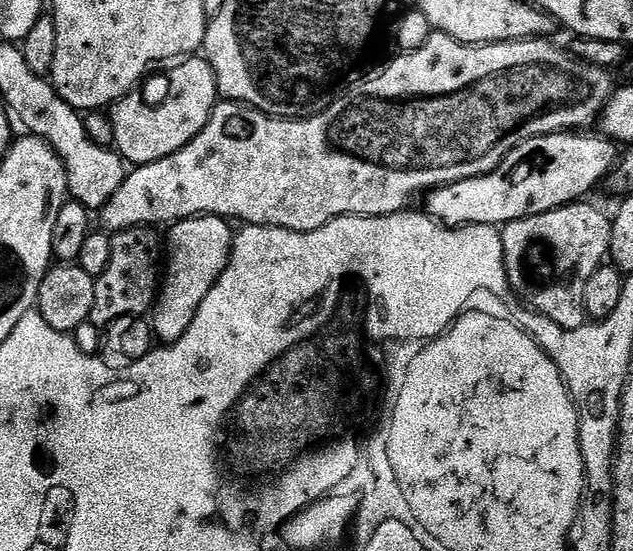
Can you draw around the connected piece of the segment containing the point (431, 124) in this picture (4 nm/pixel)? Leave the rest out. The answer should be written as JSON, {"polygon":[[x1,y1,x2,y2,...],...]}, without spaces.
{"polygon":[[434,32,423,46,399,53,399,58,388,63,375,78,370,78,367,82,359,81,353,88,335,98,327,110,321,110,319,114,313,114,310,118,273,118,271,114,262,114,253,110,251,106,243,106,241,102,219,101,206,127,188,145,180,148,180,152,164,156,164,160,134,166,127,173,124,184,116,188,116,196,112,196,112,200,108,200,108,204,100,211,102,222,107,226,103,227,110,232,127,230,132,226,158,228,161,227,161,222,173,224,185,218,194,218,197,214,215,214,217,218,227,220,239,218,239,223,252,226,275,226,296,232,312,232,337,218,383,218,389,214,401,214,418,193,421,195,456,180,491,174,502,163,504,156,508,156,512,148,524,144,524,140,532,140,545,134,570,132,575,128,586,128,589,127,586,126,589,122,599,121,602,109,606,107,616,89,616,82,610,79,611,71,582,62,574,57,569,49,562,47,561,50,552,43,553,41,544,38,529,38,519,42,489,42,483,46,466,46,452,36]]}

